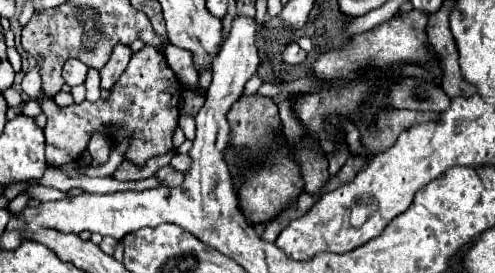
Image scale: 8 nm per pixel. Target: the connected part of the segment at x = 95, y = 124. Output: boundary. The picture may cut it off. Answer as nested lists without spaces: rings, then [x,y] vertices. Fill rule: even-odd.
[[[144,46],[140,52],[132,54],[128,68],[124,70],[116,86],[112,86],[108,100],[84,100],[82,104],[72,104],[66,108],[56,106],[50,98],[40,100],[40,108],[46,114],[46,160],[50,166],[76,162],[84,154],[94,134],[106,136],[106,130],[116,130],[116,136],[108,136],[110,142],[120,144],[124,140],[130,140],[124,158],[142,168],[150,158],[174,150],[172,136],[178,126],[178,102],[180,82],[170,70],[164,54],[154,46]]]

